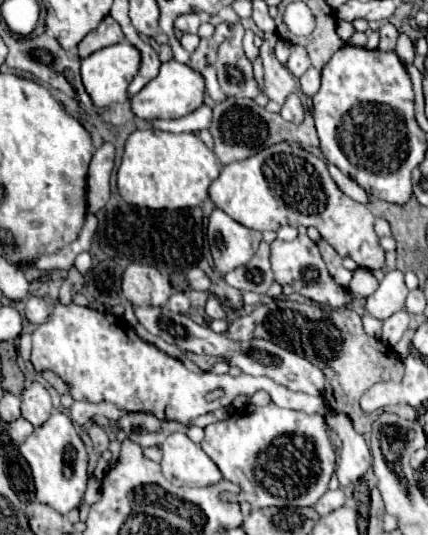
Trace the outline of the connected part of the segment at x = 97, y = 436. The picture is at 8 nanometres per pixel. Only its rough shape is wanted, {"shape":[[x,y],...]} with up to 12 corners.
{"shape":[[97,422],[91,424],[89,436],[89,474],[93,474],[101,452],[109,448],[107,430]]}

